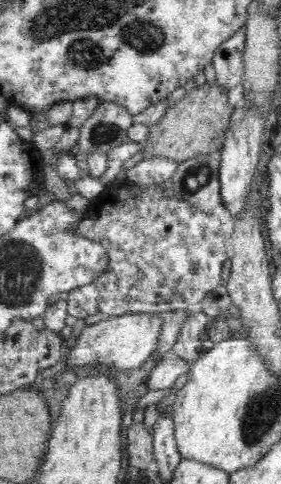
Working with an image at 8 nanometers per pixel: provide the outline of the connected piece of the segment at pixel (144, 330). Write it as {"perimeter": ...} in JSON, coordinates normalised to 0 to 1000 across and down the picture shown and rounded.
{"perimeter":[[[459,645],[427,653],[391,653],[324,676],[302,676],[281,696],[253,709],[256,715],[231,719],[231,740],[246,744],[246,756],[317,752],[349,758],[352,752],[367,752],[367,758],[413,767],[502,758],[548,733],[580,671],[587,657],[552,645]]]}

